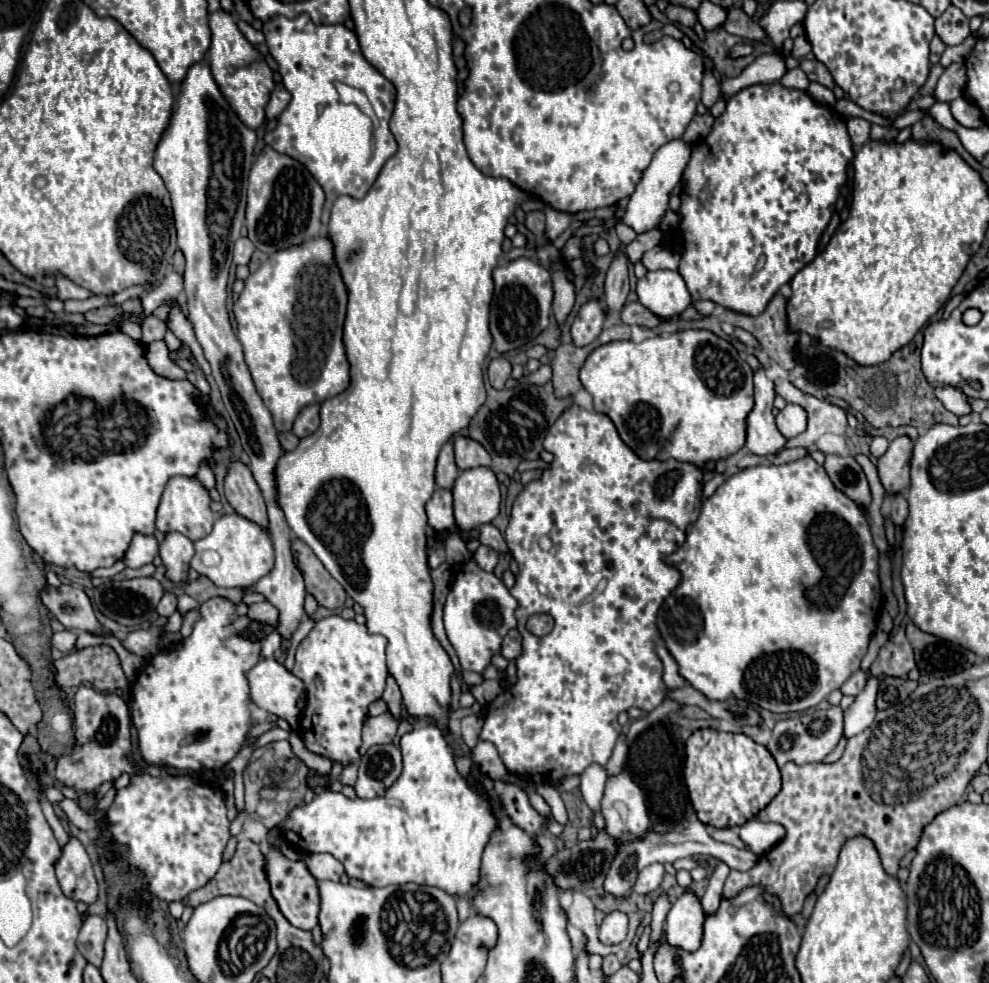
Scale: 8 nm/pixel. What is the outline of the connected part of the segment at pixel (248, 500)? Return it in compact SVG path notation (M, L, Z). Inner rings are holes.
M232 461L224 479L224 495L238 515L252 519L260 527L268 527L266 503L252 477L252 471L242 461Z

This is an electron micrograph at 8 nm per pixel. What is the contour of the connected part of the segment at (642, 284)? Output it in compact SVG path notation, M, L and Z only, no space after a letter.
M668 269L648 271L638 281L636 293L644 307L648 307L652 313L664 319L680 315L692 303L692 297L682 275L678 271Z

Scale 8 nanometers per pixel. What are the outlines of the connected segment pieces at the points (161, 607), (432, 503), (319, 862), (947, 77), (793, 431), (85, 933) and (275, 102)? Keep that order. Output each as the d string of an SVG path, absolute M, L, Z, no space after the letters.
M166 593L160 603L158 603L158 613L162 617L170 617L174 611L176 611L176 605L178 605L178 597L174 593Z
M436 487L432 499L426 503L426 515L428 515L428 525L438 531L438 533L446 533L446 531L454 531L456 523L454 523L454 509L452 509L452 491L440 489Z
M310 853L304 857L310 873L318 879L318 881L324 881L324 879L330 879L330 881L340 881L342 873L344 873L344 867L338 859L334 859L332 855L328 853Z
M952 63L944 73L942 77L938 79L938 85L934 89L934 99L938 101L954 101L956 97L964 95L964 87L966 87L966 67L962 63Z
M788 403L784 409L778 411L776 427L786 439L800 435L806 429L806 411L800 405Z
M88 915L84 919L82 929L80 929L80 935L78 935L78 951L94 967L100 967L102 965L106 931L108 931L106 919L102 919L98 915Z
M278 83L272 97L270 97L270 103L266 107L266 117L268 119L278 119L278 115L284 111L288 101L290 101L290 93L286 91L286 87L282 83Z

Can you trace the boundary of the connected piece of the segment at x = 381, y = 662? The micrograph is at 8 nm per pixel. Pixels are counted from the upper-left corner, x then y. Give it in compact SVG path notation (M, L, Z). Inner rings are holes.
M330 615L326 619L320 619L306 639L296 649L296 663L292 673L300 677L306 685L306 707L300 721L300 733L306 741L306 747L318 755L324 755L332 759L334 763L350 763L360 761L360 735L362 725L368 717L368 707L382 697L384 685L386 685L386 639L382 635L368 633L366 625L358 625L354 619L342 619L340 615Z

